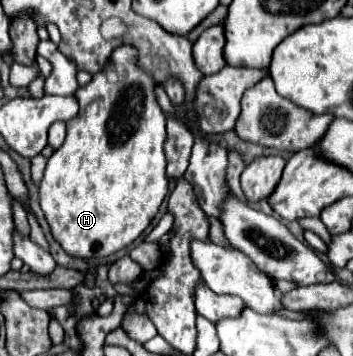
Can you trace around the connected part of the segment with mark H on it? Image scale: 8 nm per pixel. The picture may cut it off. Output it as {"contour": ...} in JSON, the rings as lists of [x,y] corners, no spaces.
{"contour":[[[130,45],[118,47],[110,59],[110,67],[94,75],[86,87],[80,87],[74,93],[80,101],[80,113],[66,123],[66,141],[48,159],[40,183],[40,207],[52,237],[68,255],[78,259],[108,257],[128,247],[144,233],[168,195],[166,159],[162,149],[166,141],[166,117],[156,103],[154,79],[150,79],[146,71],[134,67],[134,55],[136,51]]]}

